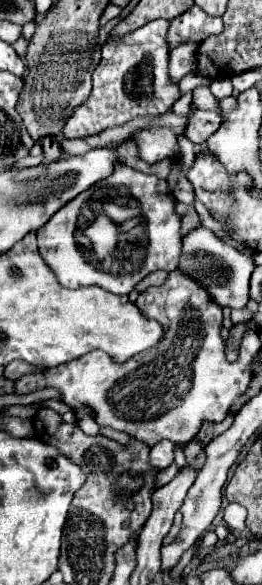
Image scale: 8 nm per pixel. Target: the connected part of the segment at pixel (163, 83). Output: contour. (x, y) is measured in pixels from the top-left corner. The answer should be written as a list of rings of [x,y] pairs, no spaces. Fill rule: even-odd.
[[[158,19],[158,21],[146,23],[138,31],[128,33],[120,43],[114,43],[112,39],[108,39],[108,43],[102,49],[102,61],[94,71],[94,89],[92,89],[88,101],[84,105],[80,105],[74,111],[74,115],[66,121],[64,137],[72,139],[72,137],[96,135],[108,127],[124,125],[130,119],[144,117],[144,115],[162,115],[172,109],[172,105],[180,99],[182,93],[180,93],[180,87],[176,83],[172,83],[170,75],[168,75],[168,61],[170,61],[170,47],[166,41],[168,27],[170,27],[170,21]],[[144,65],[154,75],[152,95],[134,99],[128,93],[124,93],[124,77],[128,71],[132,71],[136,67],[144,67]]]

